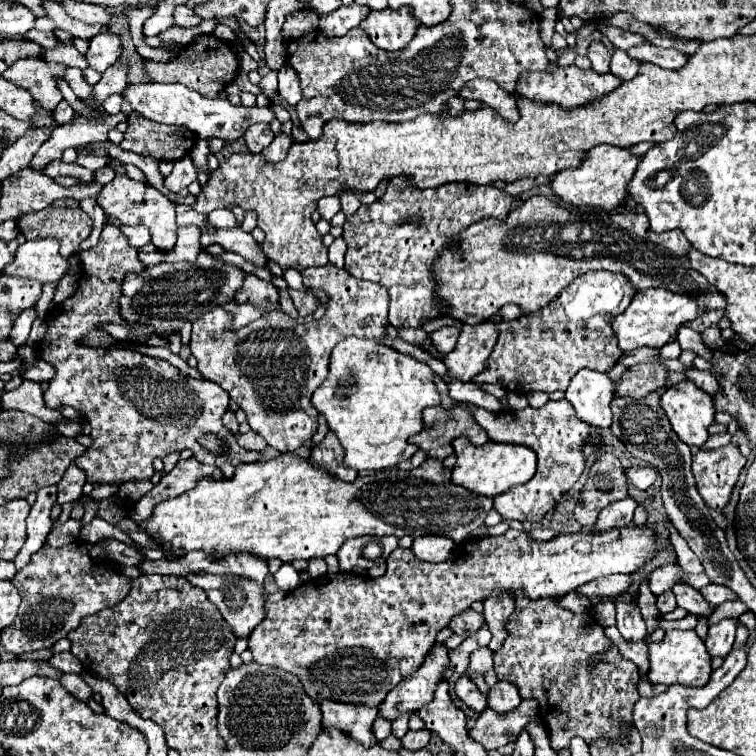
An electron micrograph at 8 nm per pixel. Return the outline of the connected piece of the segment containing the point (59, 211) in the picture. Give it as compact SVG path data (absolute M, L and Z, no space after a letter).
M72 198L56 200L38 212L26 212L16 218L16 224L18 224L18 230L26 236L26 240L42 240L42 238L58 240L60 254L64 258L70 258L74 254L74 250L88 238L88 234L92 230L92 218L80 208L80 202L72 200Z

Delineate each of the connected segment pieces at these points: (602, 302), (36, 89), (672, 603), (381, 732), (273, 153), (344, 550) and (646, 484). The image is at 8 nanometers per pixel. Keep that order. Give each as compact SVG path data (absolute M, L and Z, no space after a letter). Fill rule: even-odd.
M588 272L578 276L540 312L498 322L498 342L486 370L476 376L474 382L500 384L518 394L528 394L532 390L550 394L554 390L566 390L580 368L606 372L622 356L610 320L626 310L634 294L636 288L614 272Z
M26 58L12 64L2 76L34 94L34 100L44 110L54 110L62 100L62 94L56 88L56 76L64 76L64 70L64 64L44 62L42 58Z
M670 590L657 596L656 606L662 614L672 612L677 607L674 593Z
M376 718L372 730L374 730L374 736L376 736L378 742L380 742L380 740L384 740L386 736L390 736L390 722L388 722L388 720L382 720L382 718Z
M280 134L280 136L276 136L276 138L272 140L272 144L270 144L268 148L264 148L262 156L264 156L264 160L268 160L268 162L284 160L284 156L288 154L288 148L290 148L290 146L292 146L292 140L290 140L288 136Z
M358 536L356 540L346 540L336 558L344 572L352 568L372 568L384 564L396 546L396 536Z
M632 466L626 470L628 480L638 488L638 490L646 490L654 484L656 480L656 472L650 466Z

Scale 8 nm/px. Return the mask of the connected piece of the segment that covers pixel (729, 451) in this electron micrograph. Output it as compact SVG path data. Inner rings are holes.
M734 444L716 450L700 450L694 454L692 472L696 478L696 488L708 508L716 512L726 508L744 464L746 458Z

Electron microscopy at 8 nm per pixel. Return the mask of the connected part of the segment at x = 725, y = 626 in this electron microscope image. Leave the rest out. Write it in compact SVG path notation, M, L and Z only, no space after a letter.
M720 620L718 624L710 626L708 638L706 638L706 648L708 654L714 656L726 656L732 650L734 644L734 632L736 632L736 620Z

